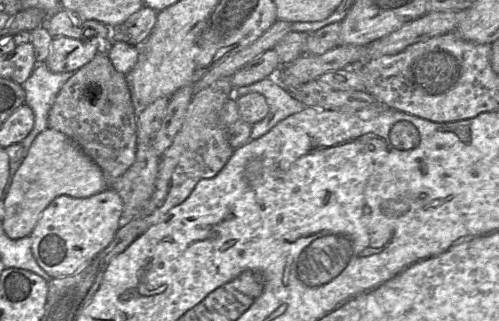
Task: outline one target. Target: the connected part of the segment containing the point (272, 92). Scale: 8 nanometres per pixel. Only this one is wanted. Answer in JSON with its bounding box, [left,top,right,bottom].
[234,77,308,140]

